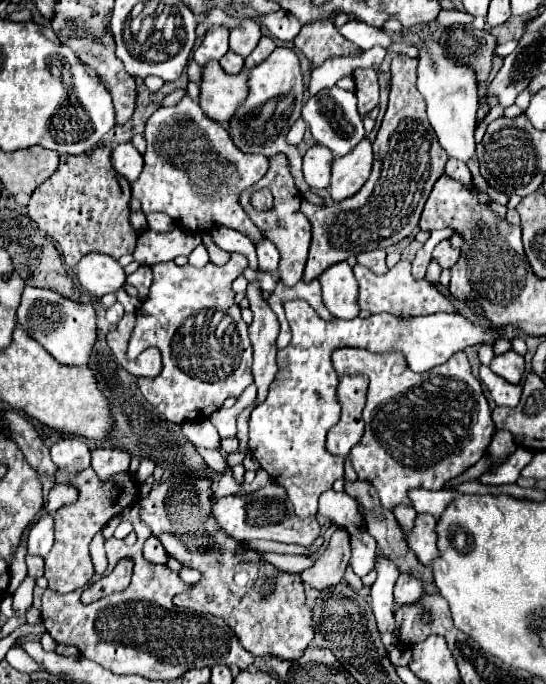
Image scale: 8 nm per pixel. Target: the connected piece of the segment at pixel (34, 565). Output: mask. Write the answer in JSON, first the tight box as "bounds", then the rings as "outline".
{"bounds":[26,555,44,579],"outline":[[[27,555],[26,556],[26,564],[27,564],[27,575],[38,579],[44,575],[44,560],[43,558],[37,555]]]}

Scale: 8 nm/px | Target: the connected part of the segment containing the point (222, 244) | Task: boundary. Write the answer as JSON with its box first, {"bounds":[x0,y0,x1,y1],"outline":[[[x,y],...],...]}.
{"bounds":[211,227,258,270],"outline":[[[214,227],[211,232],[214,242],[220,248],[227,252],[233,252],[234,250],[242,253],[248,258],[249,268],[257,270],[258,259],[255,246],[248,237],[241,234],[243,233],[226,227]]]}

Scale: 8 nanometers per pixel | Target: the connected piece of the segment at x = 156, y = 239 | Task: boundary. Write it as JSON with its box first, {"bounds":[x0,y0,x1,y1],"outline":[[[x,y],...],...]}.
{"bounds":[135,227,201,265],"outline":[[[175,227],[167,233],[143,231],[137,239],[135,261],[141,265],[157,265],[161,261],[173,261],[177,255],[189,255],[197,245],[201,245],[201,235],[185,231],[183,227]]]}

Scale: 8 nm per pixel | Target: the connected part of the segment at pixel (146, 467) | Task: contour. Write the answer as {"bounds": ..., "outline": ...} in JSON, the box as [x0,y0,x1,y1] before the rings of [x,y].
{"bounds":[136,459,156,483],"outline":[[[143,459],[136,472],[138,482],[144,483],[148,476],[154,472],[155,467],[156,463],[154,461],[151,461],[151,459]]]}

